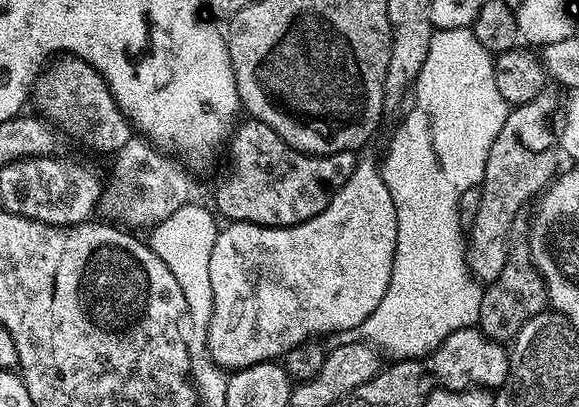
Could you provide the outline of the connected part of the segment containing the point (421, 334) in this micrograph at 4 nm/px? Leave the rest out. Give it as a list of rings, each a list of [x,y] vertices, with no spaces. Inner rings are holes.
[[[473,27],[435,31],[412,94],[415,94],[414,109],[397,125],[393,135],[398,144],[385,149],[380,164],[382,177],[396,206],[398,233],[392,278],[388,290],[384,290],[384,298],[380,298],[380,306],[376,306],[356,329],[365,343],[383,353],[386,351],[395,361],[429,356],[448,334],[477,325],[482,292],[466,269],[464,225],[458,220],[458,203],[464,190],[481,185],[488,150],[492,150],[492,142],[496,142],[496,134],[500,134],[508,111],[506,100],[500,98],[500,90],[496,90],[494,56],[480,46]],[[424,118],[444,120],[436,124],[436,142],[442,140],[442,144],[436,146],[436,150],[442,150],[440,156],[436,156],[438,170],[430,160],[422,166],[400,166],[400,174],[396,174],[396,158],[408,158],[408,150],[402,148],[404,144],[400,142],[402,136],[408,134],[408,130],[420,130],[422,124],[426,124],[422,122]]]

